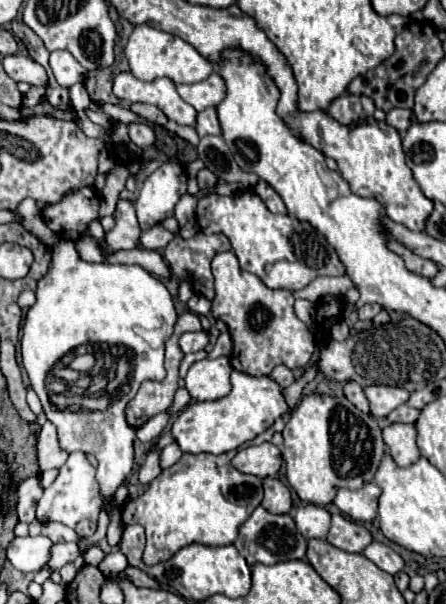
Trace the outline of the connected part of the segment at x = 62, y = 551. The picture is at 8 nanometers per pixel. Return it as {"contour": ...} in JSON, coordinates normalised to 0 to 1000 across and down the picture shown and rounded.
{"contour":[[[157,897],[157,901],[121,901],[112,907],[112,927],[108,927],[108,940],[117,944],[135,944],[139,937],[166,930],[179,921],[175,901]]]}

